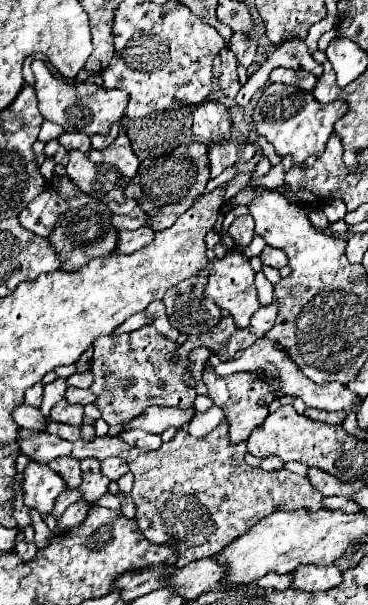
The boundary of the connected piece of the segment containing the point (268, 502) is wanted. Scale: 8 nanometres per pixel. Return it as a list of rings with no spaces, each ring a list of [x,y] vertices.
[[[227,421],[201,439],[193,439],[179,429],[177,435],[169,443],[163,443],[157,451],[143,451],[109,435],[95,437],[89,443],[81,439],[71,443],[45,431],[23,431],[17,441],[21,453],[39,463],[51,463],[53,459],[65,455],[75,459],[125,459],[135,477],[131,497],[137,507],[135,519],[139,531],[151,543],[171,545],[177,553],[177,567],[217,555],[259,519],[275,511],[295,511],[303,507],[309,511],[321,509],[323,495],[315,491],[305,477],[285,469],[261,471],[259,467],[249,467],[243,461],[245,443],[229,443]]]

